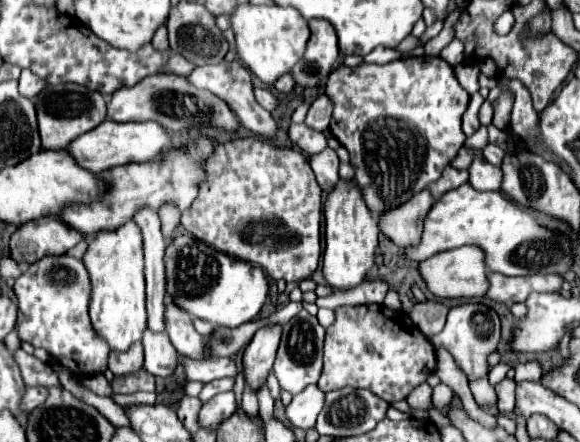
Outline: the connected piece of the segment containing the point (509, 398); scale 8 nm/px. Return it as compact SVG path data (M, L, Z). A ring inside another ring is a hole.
M504 378L495 386L498 396L497 407L500 411L513 411L516 400L516 386L515 381L509 378Z

